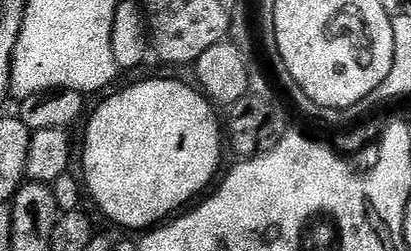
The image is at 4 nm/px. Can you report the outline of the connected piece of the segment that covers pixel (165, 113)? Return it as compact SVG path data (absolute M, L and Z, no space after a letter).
M164 77L158 78L157 81L140 81L137 85L106 98L93 111L92 118L90 113L87 118L88 130L84 133L82 181L86 186L87 196L89 193L93 203L114 224L124 228L121 230L148 231L159 226L165 219L171 218L177 211L195 202L217 180L221 172L222 125L221 122L220 125L216 122L215 111L217 112L213 102L199 88L191 89L180 81L167 81Z

